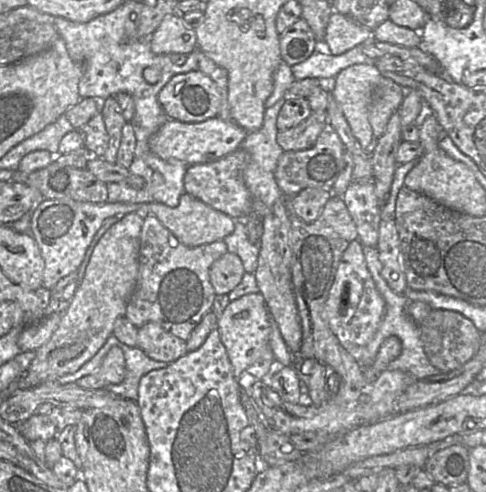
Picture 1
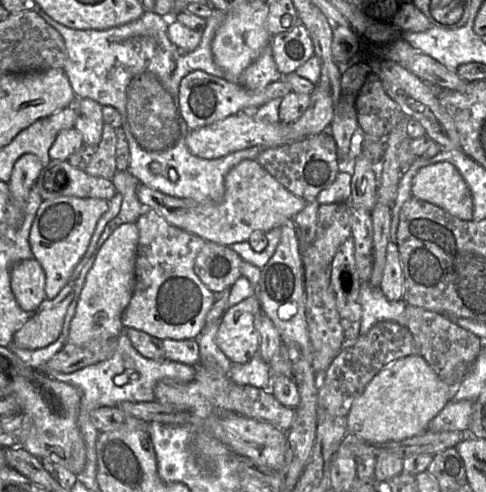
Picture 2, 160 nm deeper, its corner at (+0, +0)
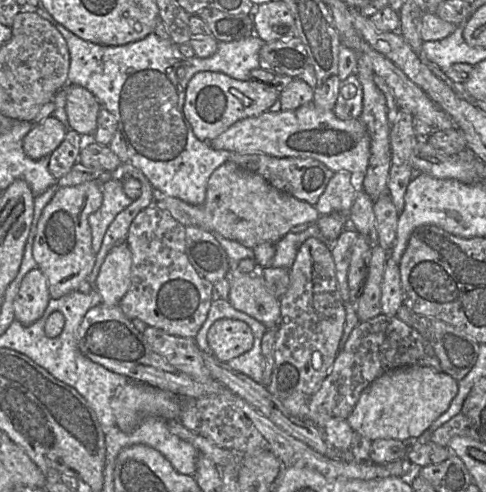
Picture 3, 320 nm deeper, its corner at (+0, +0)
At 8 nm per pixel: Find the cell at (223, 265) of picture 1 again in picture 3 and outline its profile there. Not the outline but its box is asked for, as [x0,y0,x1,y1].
[185,226,232,284]

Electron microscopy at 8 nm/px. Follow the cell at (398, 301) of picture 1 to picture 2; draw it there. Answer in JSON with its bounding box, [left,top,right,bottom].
[360,282,406,335]

